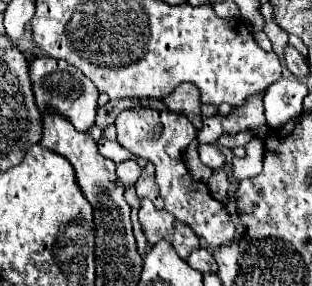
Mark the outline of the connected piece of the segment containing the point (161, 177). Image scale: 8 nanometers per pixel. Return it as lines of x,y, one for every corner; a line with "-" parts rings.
153,109
123,111
119,113
115,127
117,141
121,143
121,147
129,149
135,157
143,157
155,165
155,183
165,201
165,211
169,211
177,221
191,227
197,237
203,237
205,243
211,247
219,247
233,241
235,225
227,207
211,197
209,187
205,183
193,181
191,173
187,171
181,159
181,153
195,139
195,127
189,123
189,119
185,119
185,115
177,115
173,111
161,113

